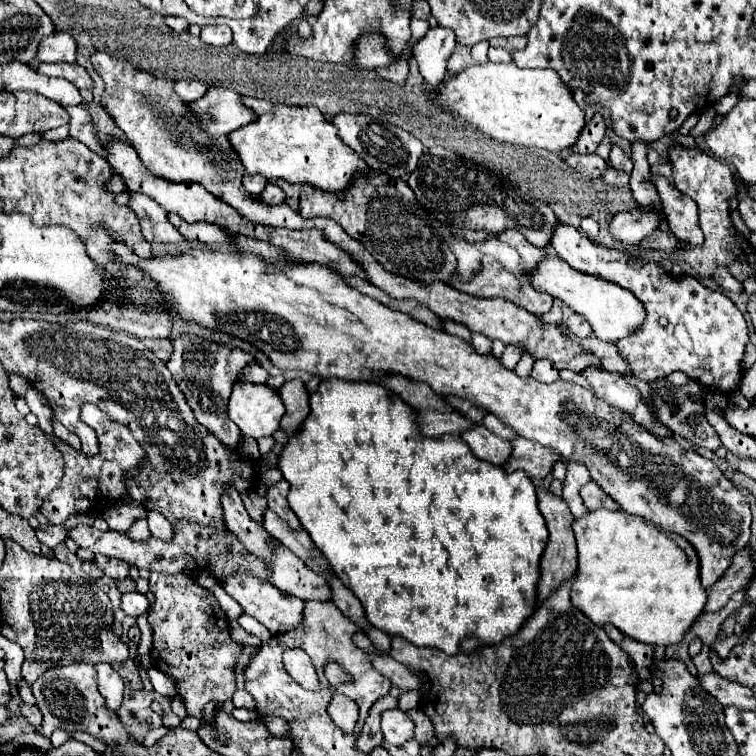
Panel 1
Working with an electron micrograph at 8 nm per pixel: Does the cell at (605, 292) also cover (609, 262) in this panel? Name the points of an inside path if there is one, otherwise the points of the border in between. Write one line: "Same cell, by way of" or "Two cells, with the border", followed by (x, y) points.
Two cells, with the border (553, 252), (577, 271), (602, 277), (608, 282), (612, 281), (614, 284), (628, 289), (644, 305), (647, 312), (644, 325), (635, 334), (616, 342)

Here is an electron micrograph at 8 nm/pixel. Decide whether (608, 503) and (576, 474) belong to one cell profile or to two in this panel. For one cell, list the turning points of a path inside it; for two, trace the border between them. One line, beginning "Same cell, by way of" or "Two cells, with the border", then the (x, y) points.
Two cells, with the border (590, 480), (586, 485), (583, 485), (583, 488), (579, 491), (581, 499), (585, 504), (585, 507), (590, 512)

